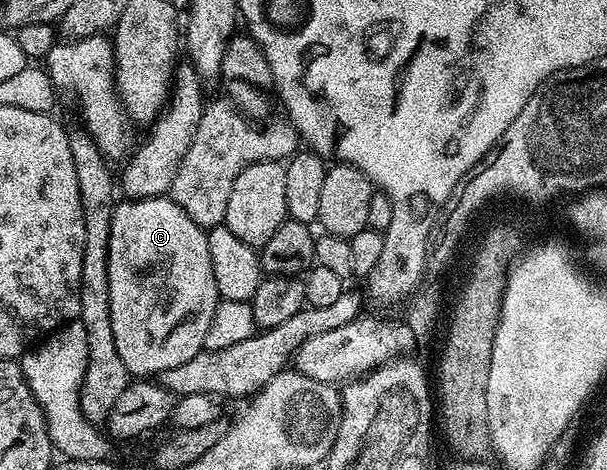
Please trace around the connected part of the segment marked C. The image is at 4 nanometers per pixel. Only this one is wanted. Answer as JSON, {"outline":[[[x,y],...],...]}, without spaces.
{"outline":[[[170,196],[146,197],[145,199],[123,199],[116,204],[111,220],[109,235],[109,311],[113,319],[113,339],[117,339],[117,352],[121,355],[121,363],[125,363],[128,374],[139,379],[151,379],[156,375],[167,373],[170,369],[189,363],[198,353],[204,352],[206,336],[209,335],[210,324],[213,323],[221,298],[217,291],[217,279],[213,279],[213,259],[209,257],[208,230],[202,229],[189,215],[171,200]]]}

